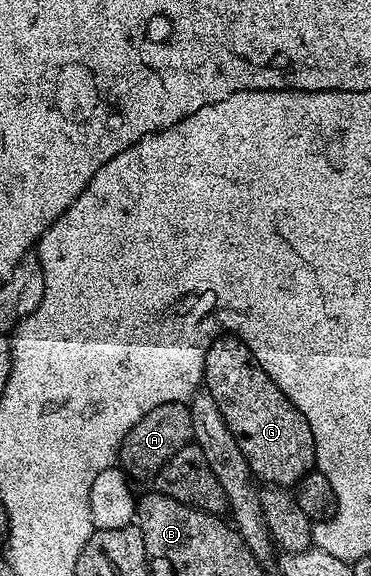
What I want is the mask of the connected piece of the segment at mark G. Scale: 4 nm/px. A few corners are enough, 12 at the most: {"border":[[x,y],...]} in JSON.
{"border":[[234,335],[202,373],[255,480],[293,488],[312,429]]}

